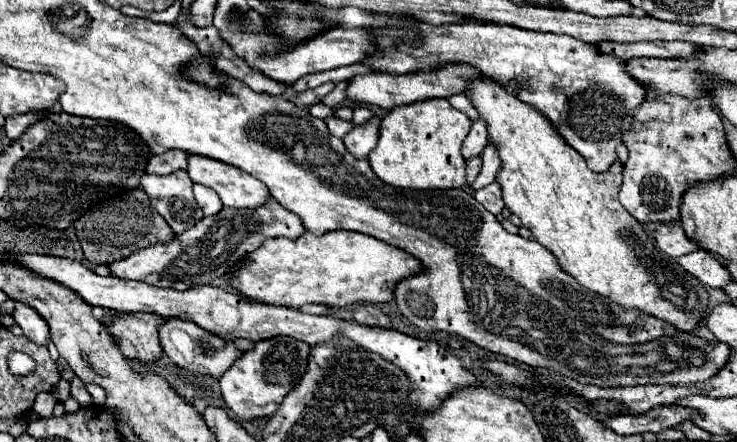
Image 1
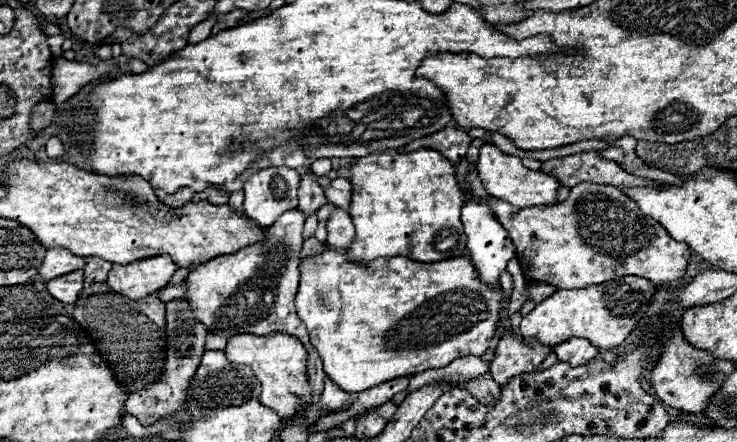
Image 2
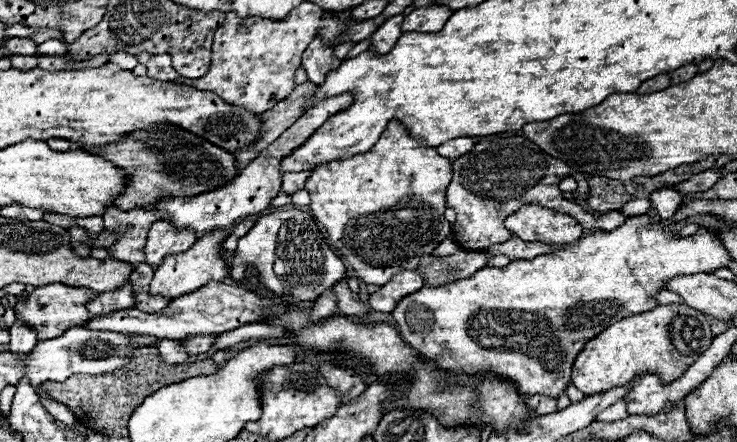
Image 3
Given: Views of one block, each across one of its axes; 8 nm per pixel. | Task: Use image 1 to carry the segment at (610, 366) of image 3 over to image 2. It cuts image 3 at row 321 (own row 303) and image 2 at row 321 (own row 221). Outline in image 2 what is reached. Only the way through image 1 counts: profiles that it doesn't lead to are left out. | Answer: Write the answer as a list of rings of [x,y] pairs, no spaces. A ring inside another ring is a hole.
[[[622,276],[604,284],[572,290],[556,290],[546,300],[538,302],[520,322],[520,334],[542,344],[556,346],[570,338],[586,338],[596,348],[616,348],[634,330],[654,294],[654,284],[640,276]]]

